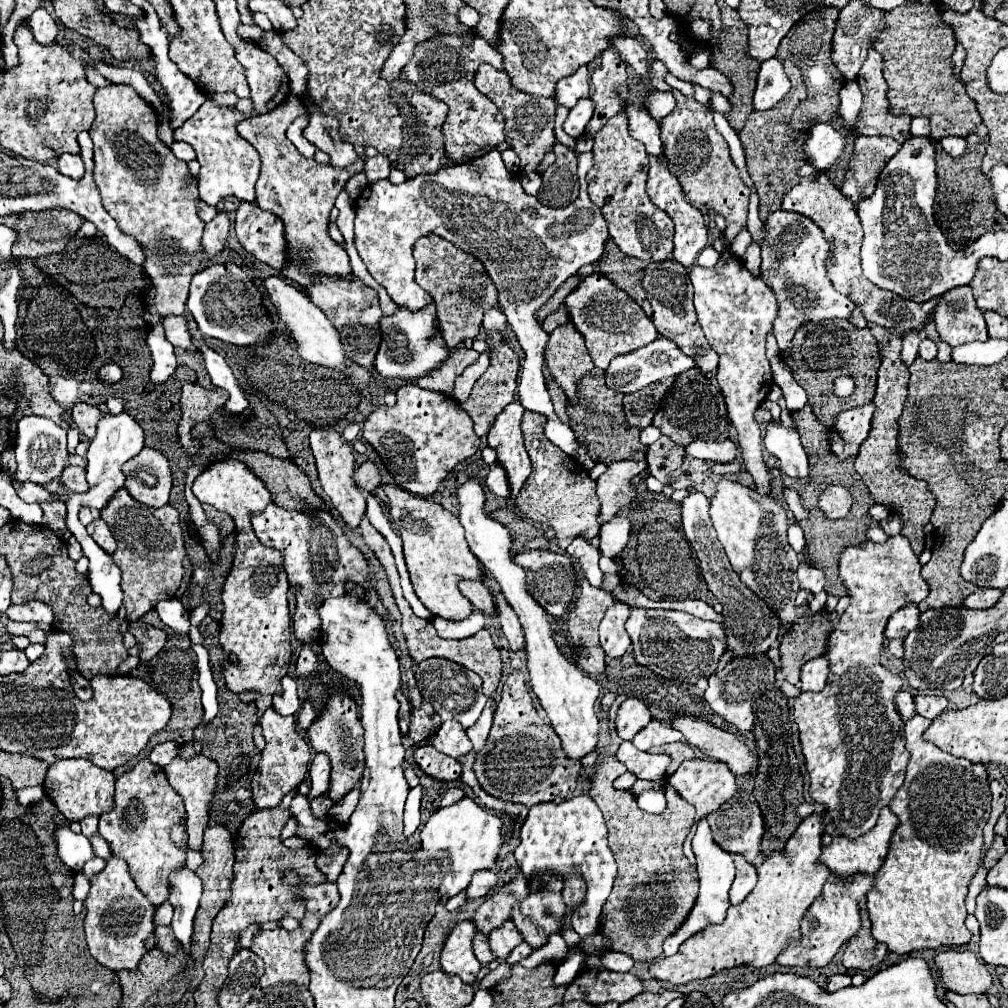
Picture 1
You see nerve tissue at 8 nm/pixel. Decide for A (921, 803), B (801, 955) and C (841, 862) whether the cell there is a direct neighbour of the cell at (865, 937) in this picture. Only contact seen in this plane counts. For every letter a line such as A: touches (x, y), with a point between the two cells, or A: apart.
A: touches (872, 933)
B: touches (858, 929)
C: apart

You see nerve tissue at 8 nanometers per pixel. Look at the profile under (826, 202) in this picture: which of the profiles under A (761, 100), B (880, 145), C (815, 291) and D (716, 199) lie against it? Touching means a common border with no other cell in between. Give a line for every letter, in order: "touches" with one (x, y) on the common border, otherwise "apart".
A: apart
B: touches (847, 196)
C: touches (829, 254)
D: apart

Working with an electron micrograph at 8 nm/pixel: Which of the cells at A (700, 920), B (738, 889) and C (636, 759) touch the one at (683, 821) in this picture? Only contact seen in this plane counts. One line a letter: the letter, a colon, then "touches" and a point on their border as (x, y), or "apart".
A: touches (686, 913)
B: apart
C: touches (620, 762)

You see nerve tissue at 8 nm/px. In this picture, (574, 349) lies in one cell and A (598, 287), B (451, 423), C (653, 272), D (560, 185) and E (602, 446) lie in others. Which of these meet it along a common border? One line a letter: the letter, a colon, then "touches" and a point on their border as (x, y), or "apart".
A: touches (585, 342)
B: apart
C: apart
D: apart
E: touches (579, 386)

